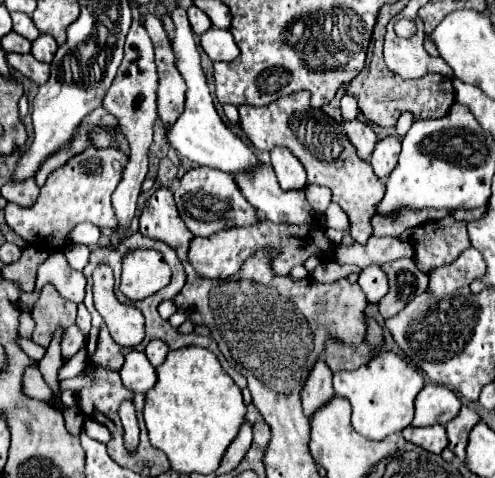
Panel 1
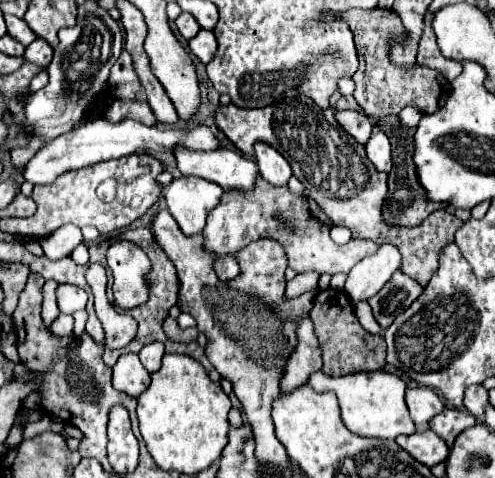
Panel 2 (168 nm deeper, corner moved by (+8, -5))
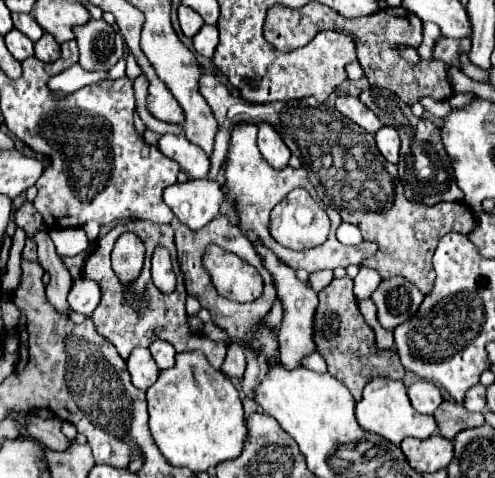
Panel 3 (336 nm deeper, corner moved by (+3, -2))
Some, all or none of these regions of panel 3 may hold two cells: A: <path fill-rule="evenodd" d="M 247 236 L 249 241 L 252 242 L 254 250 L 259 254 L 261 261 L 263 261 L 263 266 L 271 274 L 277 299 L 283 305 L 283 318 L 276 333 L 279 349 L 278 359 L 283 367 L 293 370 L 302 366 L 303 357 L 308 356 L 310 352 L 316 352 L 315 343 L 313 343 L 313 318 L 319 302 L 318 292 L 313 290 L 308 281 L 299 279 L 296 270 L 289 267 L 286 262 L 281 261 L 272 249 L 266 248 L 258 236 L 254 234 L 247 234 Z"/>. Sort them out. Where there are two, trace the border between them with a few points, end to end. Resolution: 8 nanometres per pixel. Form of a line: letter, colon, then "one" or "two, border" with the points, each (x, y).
A: one

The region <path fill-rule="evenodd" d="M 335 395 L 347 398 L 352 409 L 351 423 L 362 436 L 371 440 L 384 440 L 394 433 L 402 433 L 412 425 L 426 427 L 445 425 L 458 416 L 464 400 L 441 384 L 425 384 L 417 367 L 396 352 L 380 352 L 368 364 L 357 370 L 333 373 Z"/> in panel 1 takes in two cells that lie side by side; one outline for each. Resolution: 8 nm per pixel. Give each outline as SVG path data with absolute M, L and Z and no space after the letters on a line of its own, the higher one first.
M380 352L357 370L333 373L335 395L349 400L354 430L376 441L402 433L411 425L415 415L415 398L424 386L424 379L417 367L396 352Z
M425 384L415 398L415 415L412 426L426 427L434 424L445 425L458 416L464 400L441 384Z

